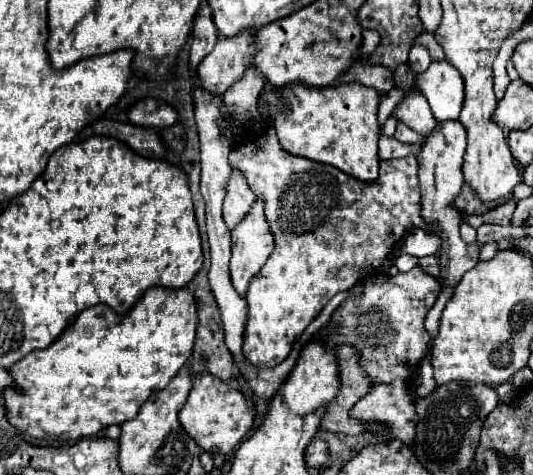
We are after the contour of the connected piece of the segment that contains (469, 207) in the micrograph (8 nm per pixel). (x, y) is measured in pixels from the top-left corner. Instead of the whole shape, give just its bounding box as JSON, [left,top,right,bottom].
[452,183,514,215]

